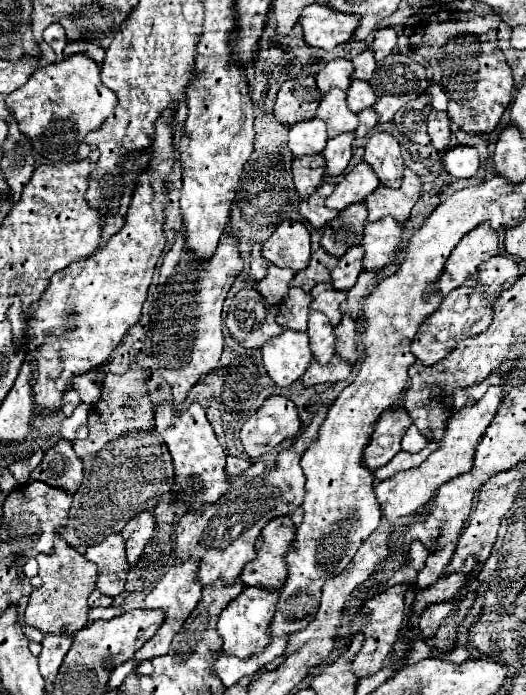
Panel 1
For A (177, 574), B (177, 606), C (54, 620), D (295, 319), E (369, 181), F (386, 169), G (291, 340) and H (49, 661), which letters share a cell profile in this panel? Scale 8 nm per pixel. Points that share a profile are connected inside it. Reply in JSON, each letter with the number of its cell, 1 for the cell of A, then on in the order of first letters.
{"A":1,"B":1,"C":2,"D":3,"E":4,"F":5,"G":6,"H":7}

